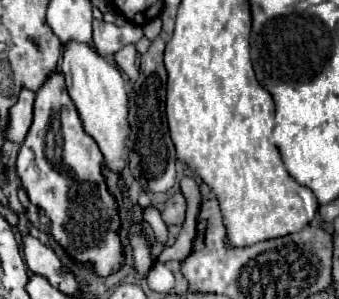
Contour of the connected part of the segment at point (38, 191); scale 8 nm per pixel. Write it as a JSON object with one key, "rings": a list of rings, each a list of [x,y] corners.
{"rings":[[[53,72],[35,92],[33,124],[17,156],[17,174],[35,206],[51,218],[53,238],[77,262],[91,262],[95,272],[109,276],[123,264],[117,236],[119,216],[115,198],[107,192],[101,176],[103,154],[95,140],[85,134],[73,100],[65,88],[63,72]]]}

